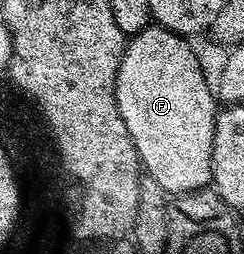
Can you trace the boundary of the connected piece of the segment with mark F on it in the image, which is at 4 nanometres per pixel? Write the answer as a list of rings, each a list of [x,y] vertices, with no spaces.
[[[157,25],[145,27],[141,33],[133,36],[127,42],[126,52],[122,55],[120,69],[116,77],[116,105],[120,109],[120,117],[124,117],[124,125],[128,125],[128,133],[134,142],[134,148],[138,151],[138,158],[145,174],[156,181],[171,196],[187,195],[190,191],[200,191],[209,188],[212,183],[211,175],[213,173],[213,135],[216,106],[216,95],[212,90],[212,83],[206,80],[206,75],[202,72],[202,63],[198,60],[198,55],[189,47],[187,40],[183,36],[172,33],[168,29]]]

